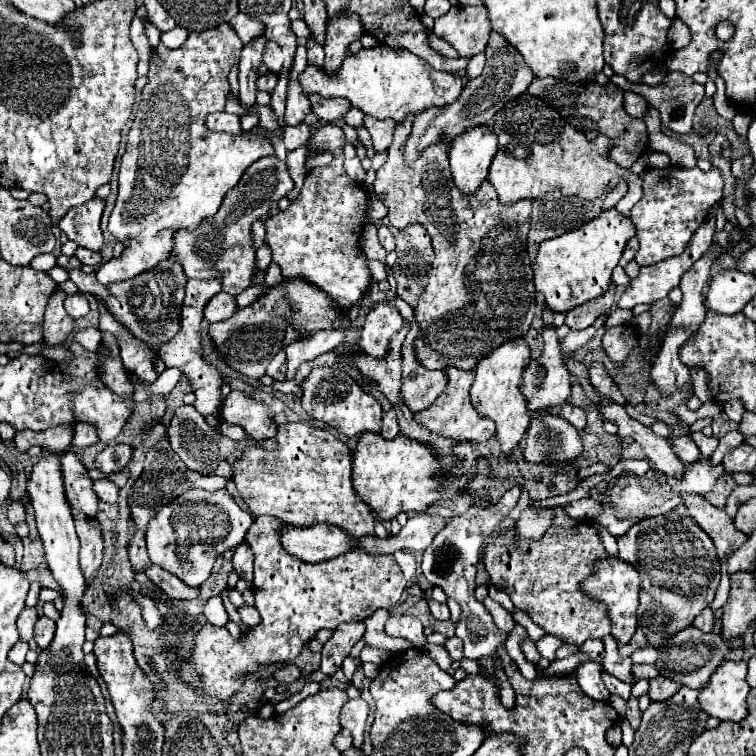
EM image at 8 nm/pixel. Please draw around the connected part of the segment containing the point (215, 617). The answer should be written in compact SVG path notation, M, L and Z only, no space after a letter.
M220 595L208 599L208 603L204 605L204 617L206 617L212 625L218 625L218 627L220 627L220 625L226 625L228 615L226 615L226 609L224 609L224 605L222 605Z

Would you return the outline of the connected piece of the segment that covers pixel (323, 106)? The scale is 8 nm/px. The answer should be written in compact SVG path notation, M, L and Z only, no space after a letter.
M312 95L310 103L312 103L312 111L326 123L334 123L336 119L342 119L348 113L348 109L352 107L348 103L348 99L342 99L342 97L324 99L320 95Z

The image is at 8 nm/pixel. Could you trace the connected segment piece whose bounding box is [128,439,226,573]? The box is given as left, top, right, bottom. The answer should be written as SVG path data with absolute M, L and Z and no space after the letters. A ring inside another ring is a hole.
M162 439L158 443L158 447L150 449L146 453L146 463L144 463L144 471L140 475L140 479L134 483L128 501L130 501L130 509L132 509L132 517L136 521L136 531L128 549L130 555L130 563L134 573L146 573L150 559L146 553L146 545L144 545L144 533L148 527L148 521L152 519L152 515L156 515L160 511L160 507L168 505L172 499L176 499L176 495L186 493L188 489L206 489L206 491L220 491L226 489L226 479L218 477L218 475L198 475L196 471L190 471L188 467L184 467L182 459L170 449L170 443L166 439Z

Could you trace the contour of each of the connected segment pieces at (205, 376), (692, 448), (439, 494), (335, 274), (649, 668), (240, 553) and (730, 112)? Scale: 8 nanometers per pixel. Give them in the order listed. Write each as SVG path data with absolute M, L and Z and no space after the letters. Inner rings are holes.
M210 279L210 281L188 281L186 283L186 297L184 297L184 303L182 303L182 311L180 311L180 329L178 333L168 341L168 343L162 343L156 351L156 355L166 363L166 367L176 367L180 369L186 377L188 377L188 383L196 395L196 401L194 401L194 407L200 415L212 415L216 409L218 409L218 403L220 403L220 387L224 383L224 375L214 369L202 355L202 335L200 335L200 323L204 319L204 307L208 303L208 299L212 299L212 295L220 293L222 287L220 283L216 283L216 279Z
M678 435L678 437L670 437L670 445L672 445L672 449L674 449L674 453L678 455L678 459L682 461L682 463L694 463L698 457L702 457L700 455L700 451L698 451L698 447L692 443L692 439L690 437L686 437L686 435Z
M364 431L358 439L354 459L352 459L354 461L352 463L352 481L354 481L356 493L364 499L364 503L368 503L376 511L378 519L390 521L400 511L424 513L436 501L446 501L446 499L454 499L458 495L468 493L468 489L470 489L468 483L472 483L476 477L480 453L474 447L474 443L458 443L454 447L454 455L456 455L456 459L448 467L448 463L442 461L438 455L434 455L434 451L430 447L426 447L424 443L414 441L402 433L388 441L378 433ZM446 467L450 469L448 473L444 473ZM436 473L444 477L442 483L436 477Z
M324 125L316 135L316 145L332 151L334 161L326 167L312 169L294 203L270 217L266 225L266 243L272 249L272 259L280 265L282 277L302 275L310 283L324 289L338 305L350 307L362 301L372 285L368 257L360 247L360 231L368 209L368 191L352 181L344 171L342 147L346 137L338 125Z
M634 665L632 667L636 679L652 679L658 675L658 669L654 665Z
M244 541L234 549L232 565L240 577L244 577L248 583L252 583L252 563L254 563L254 551L252 547Z
M722 77L715 79L716 92L713 95L713 102L717 113L725 119L732 121L737 111L729 104L725 95L725 82Z

